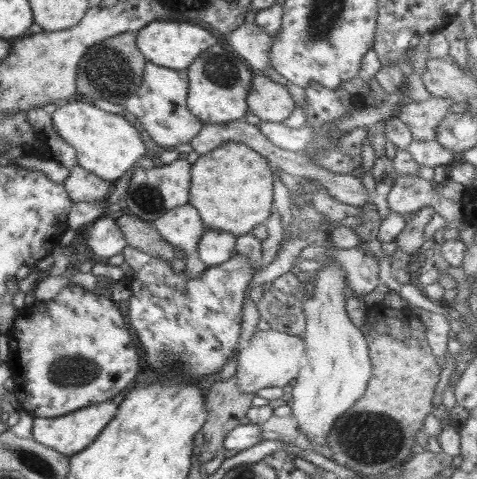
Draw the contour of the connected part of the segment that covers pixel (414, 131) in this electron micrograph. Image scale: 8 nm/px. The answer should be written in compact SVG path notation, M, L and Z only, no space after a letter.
M431 96L425 101L406 100L396 116L410 129L413 140L437 140L436 127L452 106L450 97Z

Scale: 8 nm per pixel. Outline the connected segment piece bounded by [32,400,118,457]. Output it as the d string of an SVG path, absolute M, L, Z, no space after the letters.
M116 400L105 401L92 404L90 407L79 409L66 415L48 419L43 417L33 418L32 439L39 444L52 448L57 452L70 457L73 454L85 450L98 437L98 434L110 423L110 420L116 416L118 406L112 404Z

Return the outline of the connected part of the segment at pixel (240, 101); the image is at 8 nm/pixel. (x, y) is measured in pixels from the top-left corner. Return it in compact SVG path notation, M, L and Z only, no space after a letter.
M211 46L185 70L188 79L187 105L205 124L218 124L244 118L249 108L246 97L254 71L238 56L222 46Z

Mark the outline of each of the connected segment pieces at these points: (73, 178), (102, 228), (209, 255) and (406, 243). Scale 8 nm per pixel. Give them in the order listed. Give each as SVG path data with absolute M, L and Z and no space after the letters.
M77 164L68 170L68 177L63 185L67 195L76 203L103 200L104 197L108 197L112 184Z
M105 215L94 221L92 230L86 234L87 245L94 255L109 259L123 252L127 240L114 219L114 216Z
M206 228L198 241L198 259L207 267L222 264L236 254L236 241L233 234Z
M422 207L418 212L408 216L405 227L396 237L396 245L413 257L420 254L420 247L424 242L424 228L426 228L434 213L433 208Z

